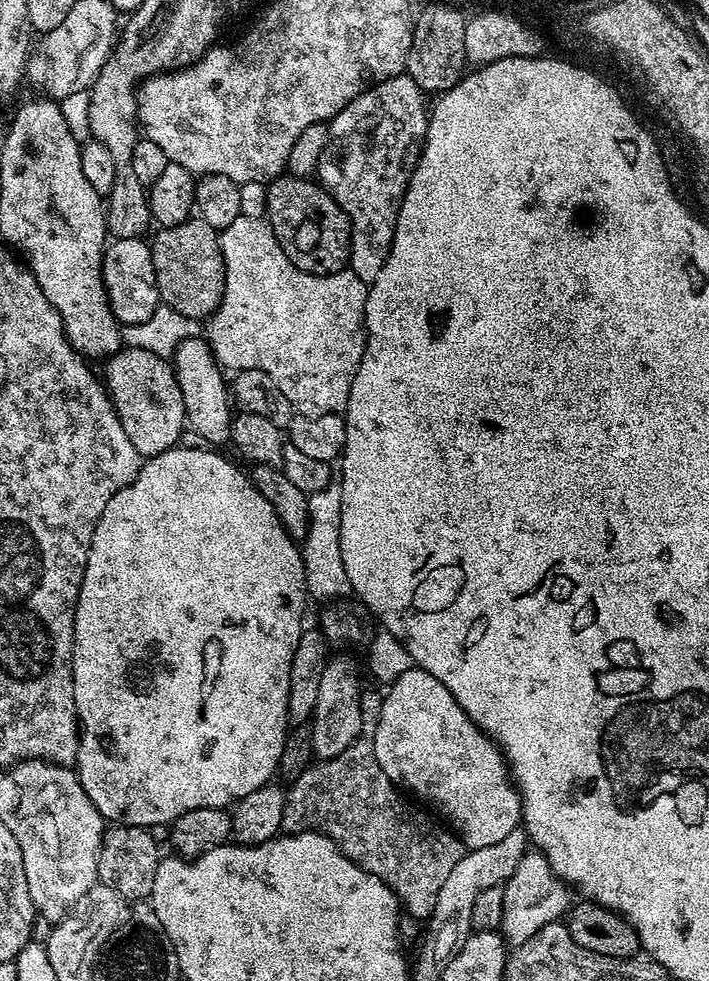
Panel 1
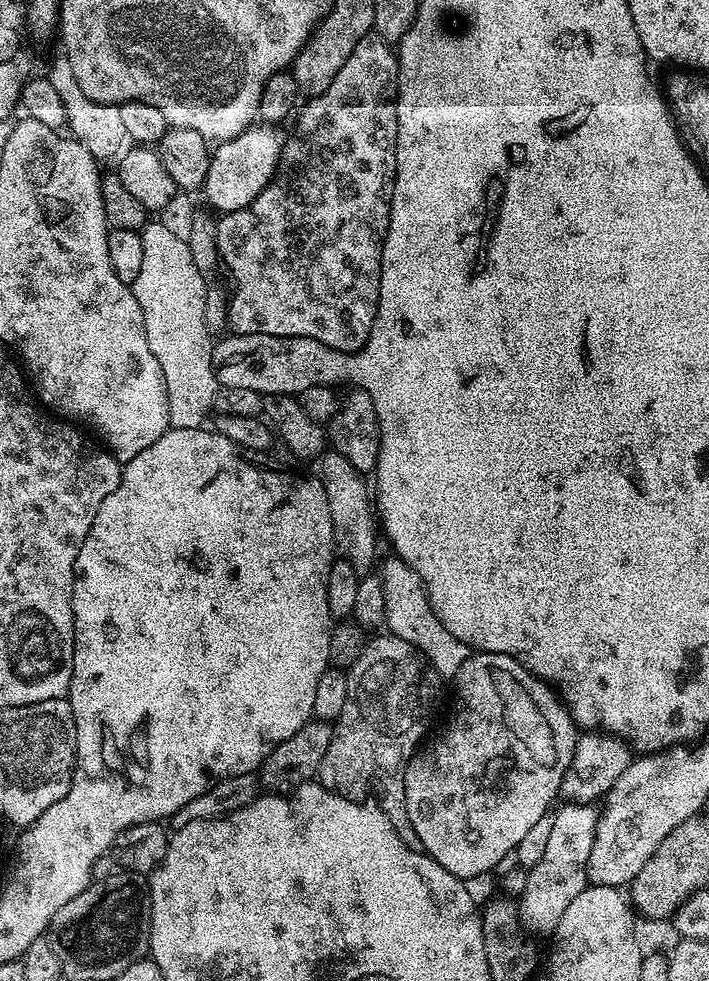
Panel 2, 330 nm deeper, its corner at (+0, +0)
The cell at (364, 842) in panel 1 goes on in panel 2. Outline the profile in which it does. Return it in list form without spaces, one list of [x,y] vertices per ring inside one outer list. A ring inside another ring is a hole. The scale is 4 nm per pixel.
[[[383,635],[373,640],[371,637],[358,662],[347,669],[346,706],[342,706],[342,714],[334,721],[330,750],[322,758],[318,782],[355,804],[375,804],[386,814],[402,842],[408,848],[419,849],[414,826],[410,826],[406,814],[404,765],[417,755],[420,739],[427,734],[440,708],[442,677],[410,642]]]

